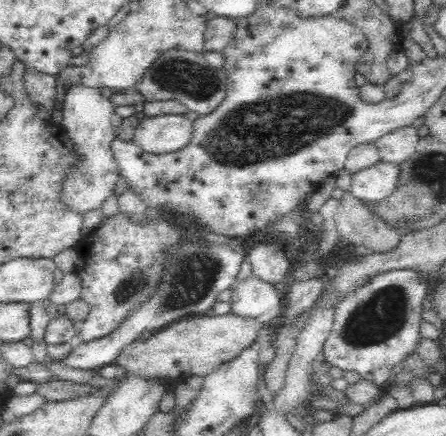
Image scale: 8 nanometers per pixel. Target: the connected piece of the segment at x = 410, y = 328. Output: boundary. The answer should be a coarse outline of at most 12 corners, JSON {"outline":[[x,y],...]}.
{"outline":[[376,274],[321,354],[384,388],[421,340],[428,279]]}

